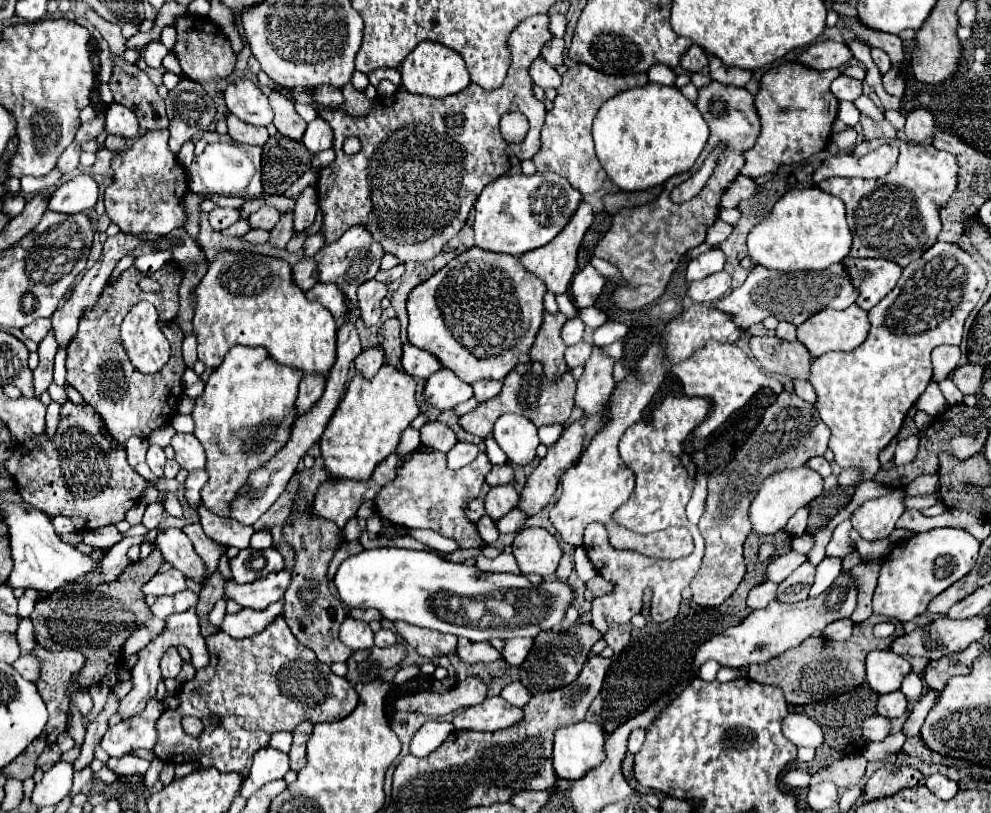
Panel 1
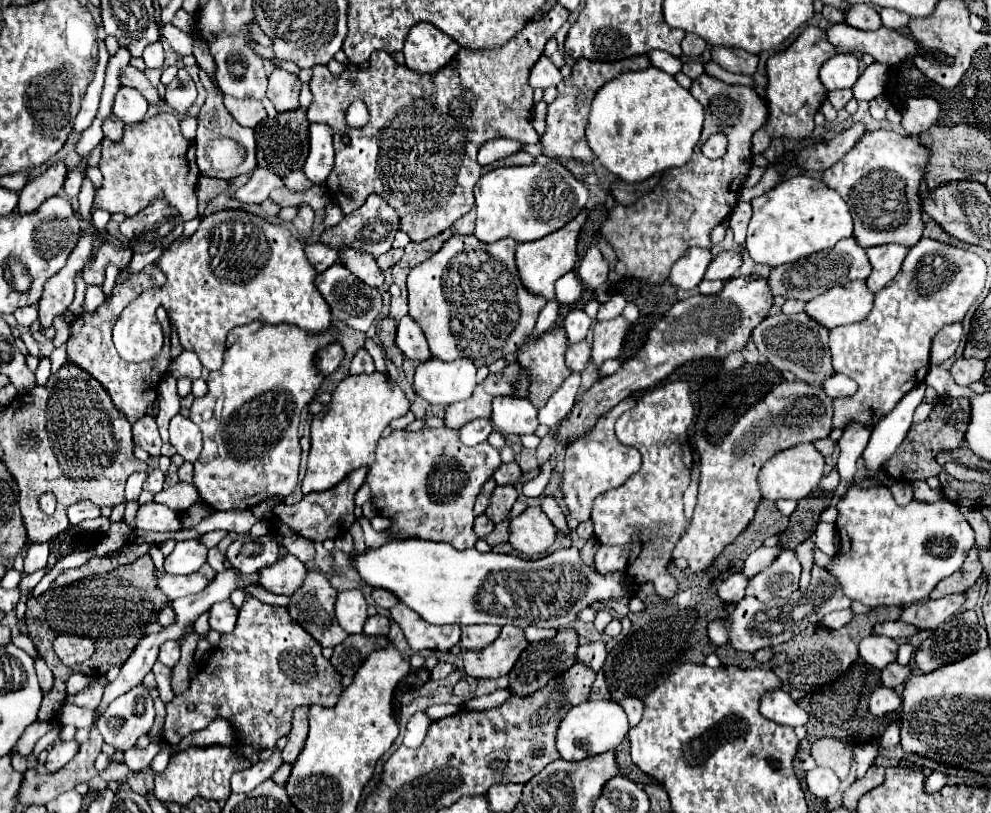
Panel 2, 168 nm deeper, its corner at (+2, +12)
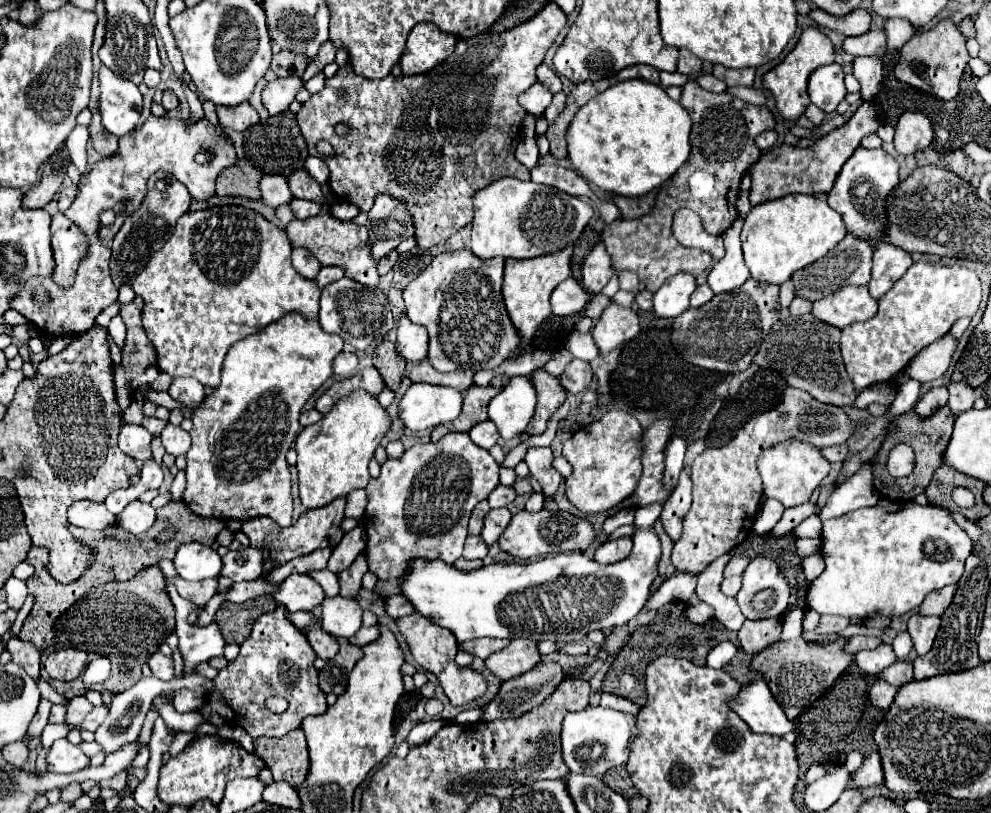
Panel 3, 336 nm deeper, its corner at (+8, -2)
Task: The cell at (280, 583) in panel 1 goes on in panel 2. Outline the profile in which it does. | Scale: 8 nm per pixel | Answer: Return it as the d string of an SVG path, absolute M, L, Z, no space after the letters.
M287 554L275 564L263 566L263 570L259 570L259 586L273 594L291 596L303 584L305 574L307 574L305 564L299 558Z

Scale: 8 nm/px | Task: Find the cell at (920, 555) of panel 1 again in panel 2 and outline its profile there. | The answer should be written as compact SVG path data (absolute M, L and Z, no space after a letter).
M853 486L847 496L837 504L839 520L837 520L837 534L839 534L839 554L833 558L829 572L839 578L843 586L843 594L851 600L859 600L865 606L903 606L927 600L931 590L937 586L939 580L957 572L967 558L967 552L975 544L975 534L963 514L949 500L941 500L935 504L923 504L913 500L905 508L897 506L893 494L885 486L861 490Z

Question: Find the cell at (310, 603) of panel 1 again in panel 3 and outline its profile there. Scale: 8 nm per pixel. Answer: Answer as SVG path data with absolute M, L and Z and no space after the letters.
M311 628L309 632L305 630L305 634L307 634L307 640L309 640L309 644L313 646L313 650L315 650L315 654L317 654L319 658L331 660L331 658L339 652L339 644L337 644L335 638L333 638L331 634L327 634L325 630L321 630L321 628Z

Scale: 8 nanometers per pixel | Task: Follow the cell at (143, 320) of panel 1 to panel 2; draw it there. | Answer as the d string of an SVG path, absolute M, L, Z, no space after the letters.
M221 210L205 216L197 232L185 242L173 242L157 264L167 276L165 286L139 294L135 302L125 306L113 328L113 344L119 356L127 362L147 362L163 348L163 328L156 316L160 306L167 310L167 314L171 310L171 320L177 326L181 346L193 350L207 370L219 370L219 352L225 350L227 332L235 326L259 320L265 324L293 324L309 334L323 334L331 328L331 308L313 284L317 272L307 262L303 244L293 238L285 226L273 226L261 216L243 210Z

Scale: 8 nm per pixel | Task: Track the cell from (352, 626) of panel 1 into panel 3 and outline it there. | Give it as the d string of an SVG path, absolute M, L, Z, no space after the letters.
M335 596L335 598L325 598L323 606L323 616L321 624L323 630L333 634L333 636L343 636L351 638L353 632L361 628L361 606L357 600Z

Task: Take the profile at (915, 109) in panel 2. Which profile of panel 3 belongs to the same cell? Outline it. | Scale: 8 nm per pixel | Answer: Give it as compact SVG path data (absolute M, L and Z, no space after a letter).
M905 112L895 126L895 150L903 156L923 150L933 140L933 124L919 112Z

